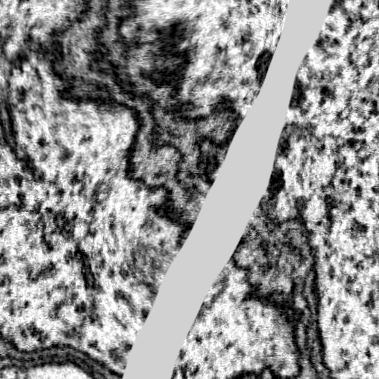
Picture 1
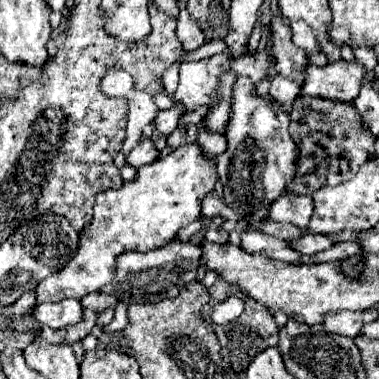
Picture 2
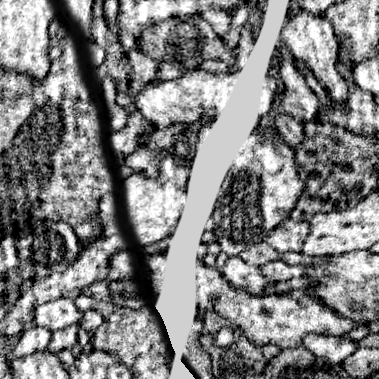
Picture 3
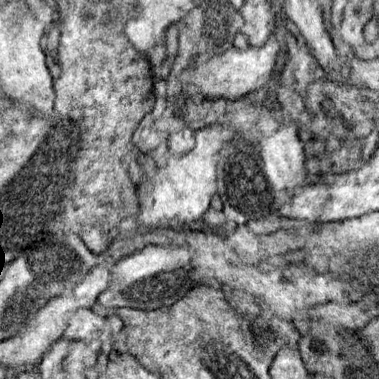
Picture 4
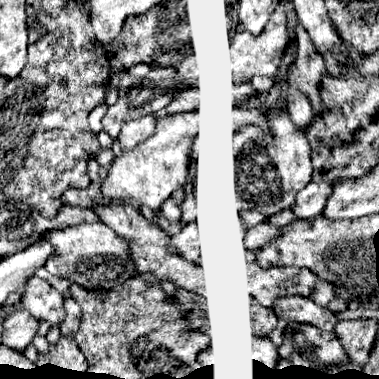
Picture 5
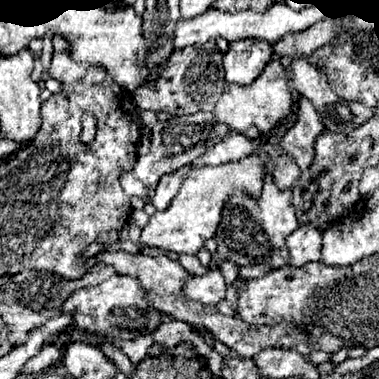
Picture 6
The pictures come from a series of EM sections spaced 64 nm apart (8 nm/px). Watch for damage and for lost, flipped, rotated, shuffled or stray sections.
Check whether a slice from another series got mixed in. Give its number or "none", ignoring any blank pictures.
1

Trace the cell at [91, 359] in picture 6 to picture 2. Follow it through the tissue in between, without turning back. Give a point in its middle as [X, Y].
[62, 315]

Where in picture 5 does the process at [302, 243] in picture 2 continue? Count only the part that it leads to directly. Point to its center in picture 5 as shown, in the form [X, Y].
[260, 235]

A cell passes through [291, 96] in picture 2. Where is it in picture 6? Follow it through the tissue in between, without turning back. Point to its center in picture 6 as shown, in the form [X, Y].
[287, 174]

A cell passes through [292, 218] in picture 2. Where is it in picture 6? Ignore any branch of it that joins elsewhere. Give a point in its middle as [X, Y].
[306, 245]

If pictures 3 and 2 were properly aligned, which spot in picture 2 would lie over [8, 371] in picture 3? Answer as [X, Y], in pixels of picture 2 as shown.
[24, 371]

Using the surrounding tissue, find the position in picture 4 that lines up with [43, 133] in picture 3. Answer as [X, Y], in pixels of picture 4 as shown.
[59, 147]

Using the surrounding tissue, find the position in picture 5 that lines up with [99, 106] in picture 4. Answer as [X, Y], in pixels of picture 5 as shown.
[61, 81]

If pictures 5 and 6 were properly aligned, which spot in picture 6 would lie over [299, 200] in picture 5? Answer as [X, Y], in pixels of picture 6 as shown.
[287, 246]

